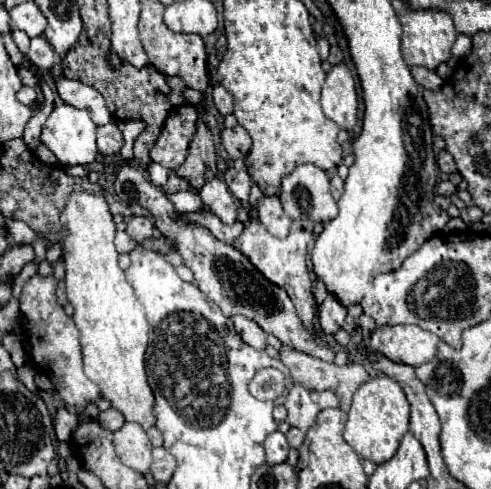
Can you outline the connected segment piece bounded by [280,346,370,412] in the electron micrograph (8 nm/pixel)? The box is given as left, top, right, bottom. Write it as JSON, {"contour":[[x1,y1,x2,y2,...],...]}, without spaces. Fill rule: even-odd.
{"contour":[[292,346,280,348,280,360,284,362,284,366,288,366,294,382,302,384,304,388,332,390,338,396,340,408,344,412,350,410,352,394,358,390,358,386,370,378,370,374,360,364,328,364]]}

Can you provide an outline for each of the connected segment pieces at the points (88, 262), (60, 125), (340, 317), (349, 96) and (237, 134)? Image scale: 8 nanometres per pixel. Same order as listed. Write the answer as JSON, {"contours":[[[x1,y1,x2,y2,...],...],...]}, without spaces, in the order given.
{"contours":[[[76,190,70,194,66,208,60,214,62,222,62,252,64,252,64,262,66,262,66,294,68,302,74,306,74,324,80,330,80,344,82,344,82,354,84,354,84,372,86,376,100,386,102,396,112,402,112,408,120,410,126,418,126,422,136,422,144,430,154,426,154,416,152,416,152,406,154,406,154,396,152,390,146,382,146,372,144,372,144,352,148,346,148,320,144,314,144,308,140,306,132,286,126,282,124,270,118,266,118,252,114,248,114,234,116,234,116,224,112,220,110,206,102,194,86,192,86,190]],[[56,100,54,110,48,116,48,120,44,124,44,130,40,134,40,142,54,152,54,156,58,158,60,164,68,164,68,166,90,164,98,154,98,148,96,148,96,124,90,120,88,110,70,106,66,102,62,102,62,100]],[[328,294,328,298,318,308,320,328,326,334,334,334,334,332,338,332,338,328,342,328,344,318,346,318,346,308,334,294]],[[346,64,334,66,322,88,322,110,342,130,352,130,358,120,358,96,352,72]],[[236,126,232,130,226,128,222,132,222,144,224,144,226,152,230,154,230,158,238,160,244,154,248,154,248,150,252,148,252,136,242,126]]]}

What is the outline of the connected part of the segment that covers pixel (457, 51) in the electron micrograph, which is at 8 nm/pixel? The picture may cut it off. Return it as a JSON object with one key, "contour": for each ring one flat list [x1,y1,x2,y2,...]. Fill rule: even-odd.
{"contour":[[460,34,460,36,456,38,454,46,452,46,452,56,456,56,456,58,462,58,464,54,468,54,470,46,472,46,472,42,470,42,470,36,464,36,464,34]]}

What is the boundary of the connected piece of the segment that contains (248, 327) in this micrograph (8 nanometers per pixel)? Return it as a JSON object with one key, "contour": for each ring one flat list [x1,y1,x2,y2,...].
{"contour":[[232,316,232,322,236,326,236,332,240,334,240,338,250,344,252,348,264,348,266,346,266,332,254,322,254,320,248,320,244,316]]}

